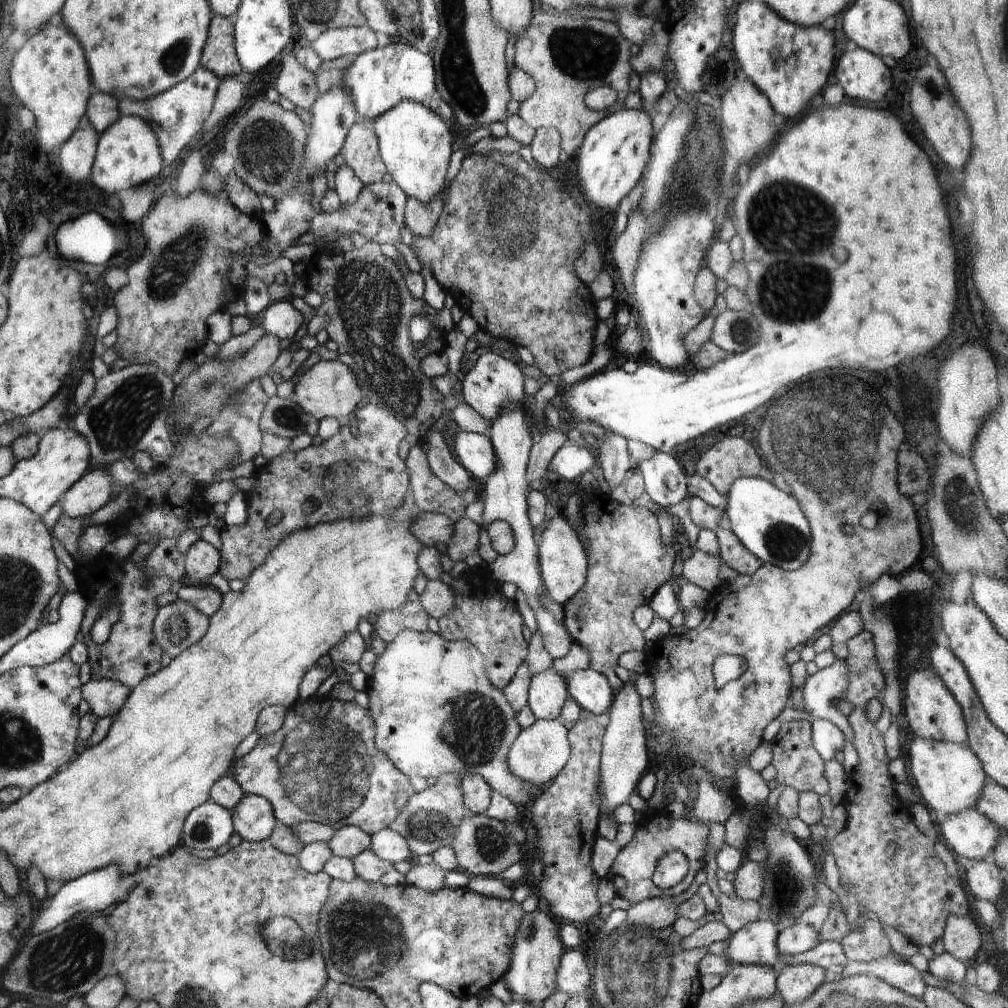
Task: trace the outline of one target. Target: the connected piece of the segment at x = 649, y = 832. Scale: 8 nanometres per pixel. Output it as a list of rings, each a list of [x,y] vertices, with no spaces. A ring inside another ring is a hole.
[[[658,814],[658,816],[642,815],[638,824],[634,838],[624,846],[614,860],[614,864],[605,878],[615,886],[616,897],[626,898],[631,904],[640,903],[648,898],[655,897],[676,897],[685,892],[693,884],[695,876],[705,867],[705,854],[709,837],[709,824],[704,822],[694,822],[689,819],[674,818],[669,814]],[[671,851],[680,851],[688,860],[689,870],[686,877],[680,884],[667,890],[660,890],[652,882],[652,874],[656,868],[656,862],[660,860],[662,854]]]

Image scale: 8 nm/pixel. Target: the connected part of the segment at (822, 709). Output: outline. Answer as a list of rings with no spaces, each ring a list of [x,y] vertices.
[[[837,660],[808,676],[802,688],[802,709],[814,720],[823,719],[838,726],[846,742],[853,744],[854,732],[850,727],[847,717],[842,714],[838,704],[846,696],[848,688],[849,668],[845,660]]]

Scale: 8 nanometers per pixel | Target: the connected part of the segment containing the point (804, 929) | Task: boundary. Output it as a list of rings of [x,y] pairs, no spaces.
[[[798,922],[781,925],[776,940],[779,954],[798,955],[802,954],[820,943],[819,932],[812,926],[806,926]]]

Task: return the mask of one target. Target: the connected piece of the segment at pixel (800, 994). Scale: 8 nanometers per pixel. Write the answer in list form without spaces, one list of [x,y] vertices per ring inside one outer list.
[[[814,964],[786,965],[777,970],[777,990],[784,1006],[808,1000],[824,983],[826,971]]]

